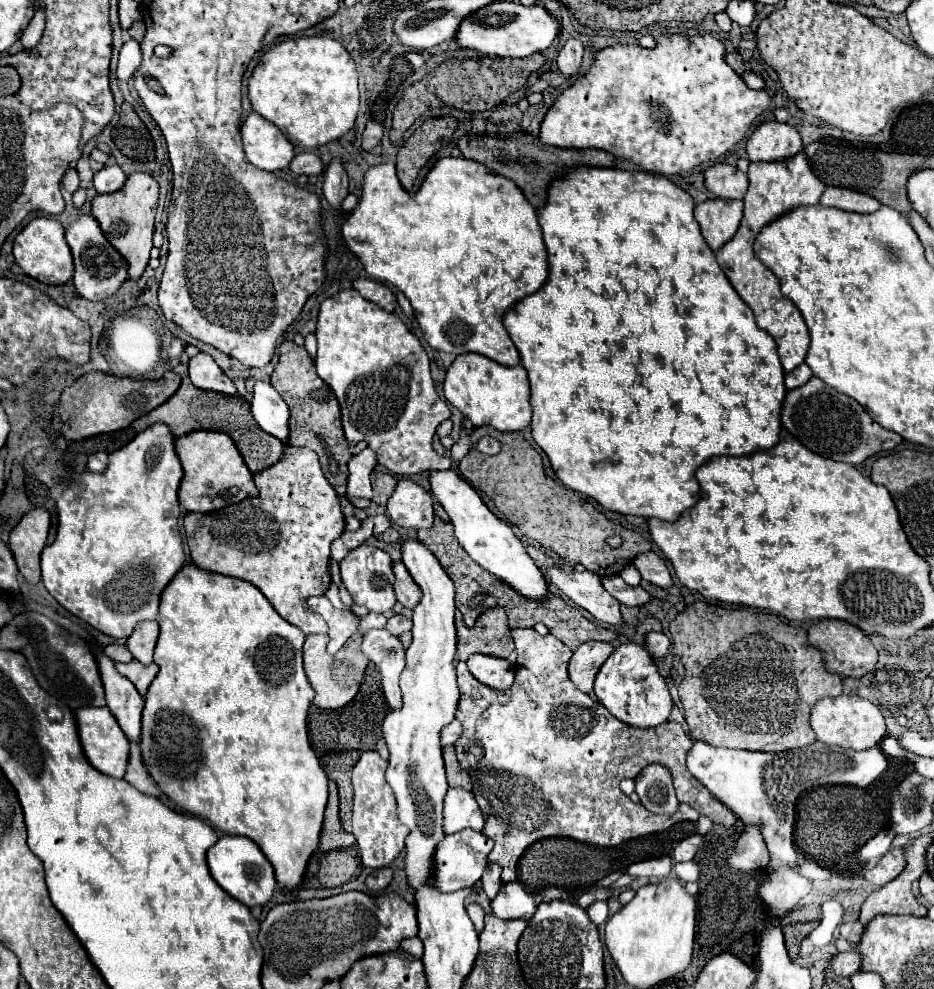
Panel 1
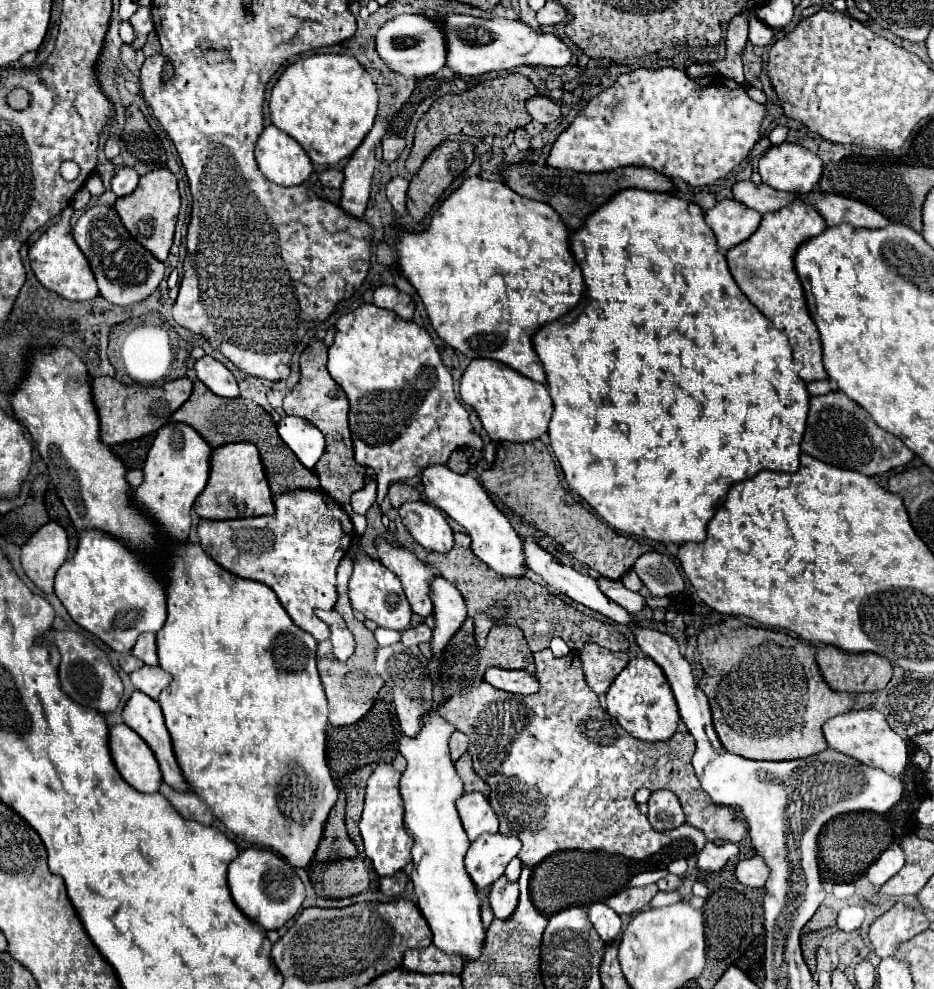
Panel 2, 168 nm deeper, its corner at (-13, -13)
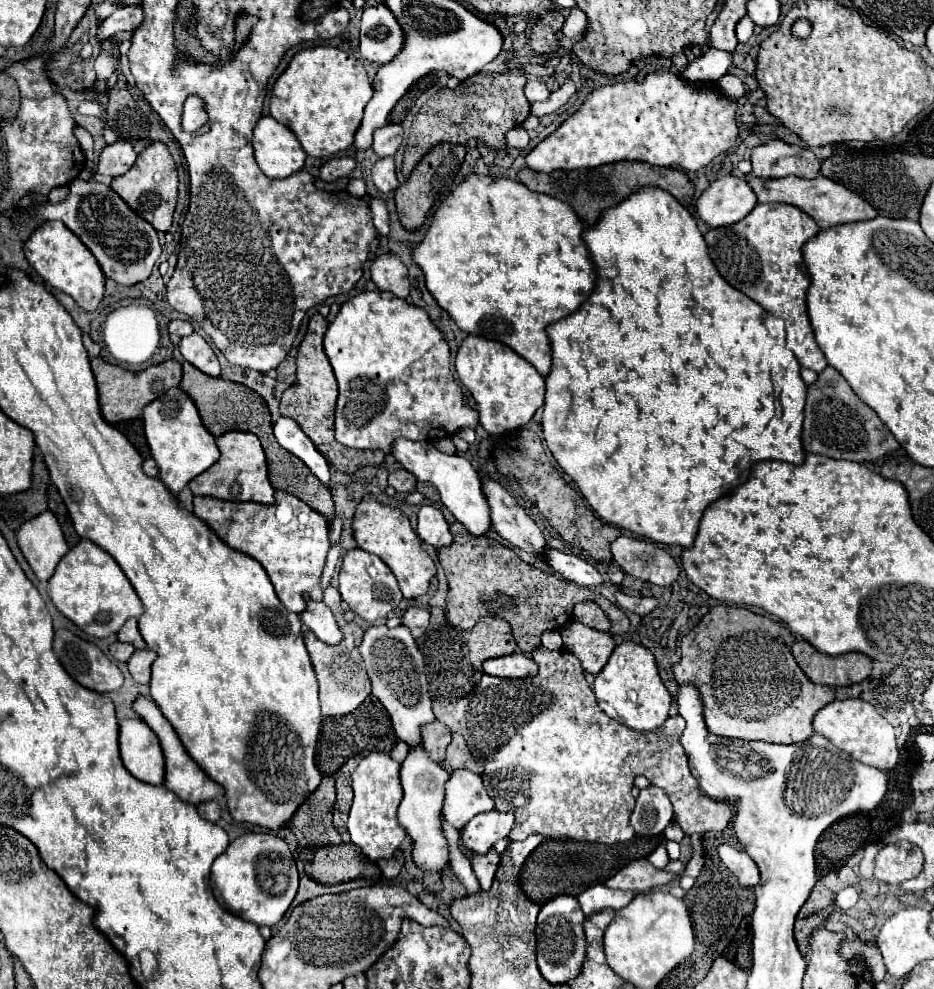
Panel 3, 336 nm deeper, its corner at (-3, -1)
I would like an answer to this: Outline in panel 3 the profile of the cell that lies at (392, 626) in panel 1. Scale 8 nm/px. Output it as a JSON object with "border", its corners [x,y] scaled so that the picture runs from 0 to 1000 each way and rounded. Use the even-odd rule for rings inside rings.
{"border":[[[439,614],[433,620],[430,632],[435,632],[439,636],[441,644],[450,644],[458,634],[458,626],[460,626],[460,618],[456,614]]]}

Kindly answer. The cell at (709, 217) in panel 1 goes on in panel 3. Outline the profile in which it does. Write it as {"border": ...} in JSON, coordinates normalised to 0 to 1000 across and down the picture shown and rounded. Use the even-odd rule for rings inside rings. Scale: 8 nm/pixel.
{"border":[[[777,177],[745,201],[745,215],[760,230],[777,230],[797,221],[809,205],[809,197],[797,179]]]}

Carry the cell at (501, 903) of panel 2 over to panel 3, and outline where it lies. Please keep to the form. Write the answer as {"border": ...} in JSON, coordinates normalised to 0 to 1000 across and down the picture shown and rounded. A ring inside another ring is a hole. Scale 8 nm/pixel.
{"border":[[[525,858],[522,862],[514,865],[514,862],[501,862],[503,871],[505,871],[505,879],[514,891],[514,897],[516,899],[525,899],[527,895],[527,889],[529,889],[529,883],[533,879],[533,871],[535,871],[535,865]]]}

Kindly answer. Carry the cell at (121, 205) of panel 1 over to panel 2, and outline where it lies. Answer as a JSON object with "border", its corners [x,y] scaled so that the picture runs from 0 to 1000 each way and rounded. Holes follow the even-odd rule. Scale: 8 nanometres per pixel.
{"border":[[[169,171],[169,173],[156,175],[154,179],[150,179],[146,193],[126,201],[122,205],[122,211],[124,211],[131,228],[137,232],[139,240],[146,246],[150,246],[154,252],[158,252],[169,264],[176,266],[182,256],[182,250],[184,250],[186,230],[188,230],[191,211],[193,211],[188,179],[180,171]]]}

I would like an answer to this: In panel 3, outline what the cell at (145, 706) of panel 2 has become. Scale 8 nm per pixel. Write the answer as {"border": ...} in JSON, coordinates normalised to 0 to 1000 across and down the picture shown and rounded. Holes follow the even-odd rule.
{"border":[[[148,705],[146,713],[143,713],[143,719],[156,729],[156,733],[161,733],[161,737],[165,737],[165,741],[171,745],[171,751],[173,751],[173,757],[176,757],[176,765],[178,765],[178,790],[176,794],[188,802],[195,810],[201,810],[201,812],[218,812],[218,810],[227,810],[236,804],[240,804],[240,796],[233,794],[231,790],[227,790],[214,776],[210,769],[206,769],[206,765],[199,761],[195,749],[191,747],[188,739],[184,737],[184,733],[178,729],[178,725],[171,721],[171,717],[167,715],[165,709],[161,709],[158,705]]]}

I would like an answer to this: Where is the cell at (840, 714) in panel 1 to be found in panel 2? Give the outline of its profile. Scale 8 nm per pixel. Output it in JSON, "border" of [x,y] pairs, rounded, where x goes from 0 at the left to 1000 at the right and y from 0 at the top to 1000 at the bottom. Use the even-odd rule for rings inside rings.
{"border":[[[936,717],[908,719],[908,721],[901,721],[901,723],[887,727],[882,733],[882,745],[887,749],[887,755],[891,755],[893,759],[899,759],[908,765],[914,765],[929,776],[940,776],[957,786],[961,786],[972,771],[970,749],[951,733],[949,725]]]}

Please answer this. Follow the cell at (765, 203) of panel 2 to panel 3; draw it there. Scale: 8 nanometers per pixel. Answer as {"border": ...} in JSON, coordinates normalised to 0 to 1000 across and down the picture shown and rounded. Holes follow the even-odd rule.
{"border":[[[876,177],[874,181],[859,181],[859,179],[837,179],[837,181],[824,181],[824,183],[816,183],[812,179],[801,179],[803,189],[807,191],[812,205],[844,205],[850,207],[854,211],[859,211],[861,215],[865,215],[878,232],[889,232],[893,228],[899,225],[914,225],[914,223],[927,223],[927,221],[936,221],[940,215],[936,213],[936,209],[931,205],[927,205],[923,199],[919,199],[914,193],[906,191],[904,187]]]}

